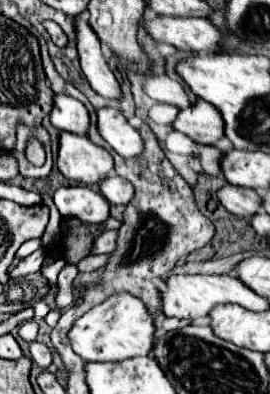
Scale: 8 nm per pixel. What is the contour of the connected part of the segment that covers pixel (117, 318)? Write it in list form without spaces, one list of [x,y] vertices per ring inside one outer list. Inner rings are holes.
[[[117,293],[77,319],[77,325],[73,325],[73,329],[69,331],[69,339],[73,351],[85,361],[123,361],[139,355],[151,355],[155,345],[153,333],[153,317],[145,309],[143,301],[133,295]]]

